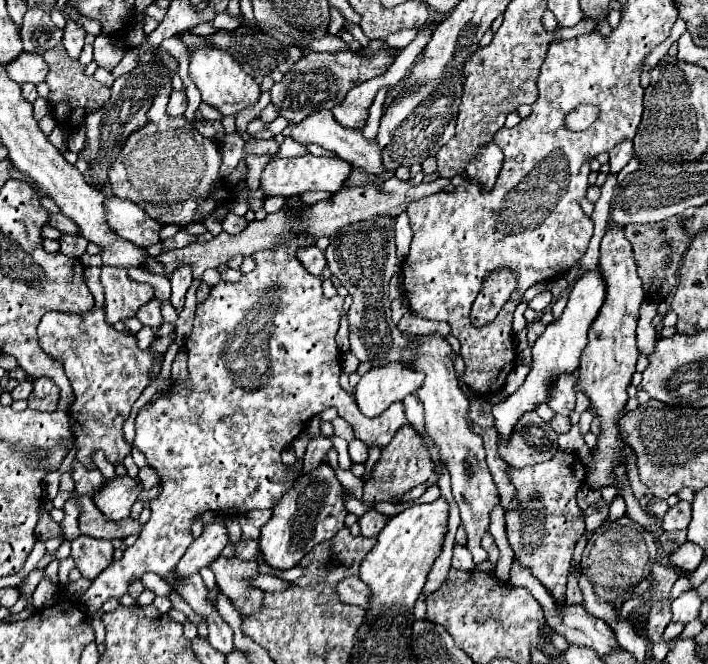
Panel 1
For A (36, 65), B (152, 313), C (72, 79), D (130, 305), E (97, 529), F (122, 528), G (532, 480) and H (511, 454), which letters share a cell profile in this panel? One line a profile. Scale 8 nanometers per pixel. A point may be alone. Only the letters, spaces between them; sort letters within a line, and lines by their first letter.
A
B
C
D
E F
G
H

